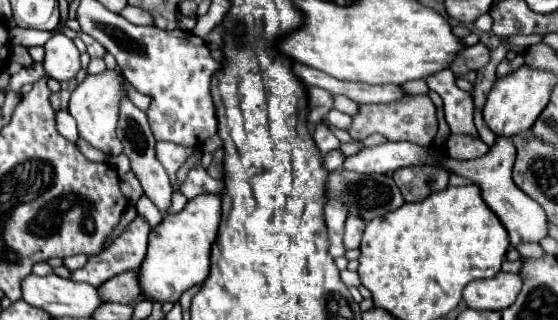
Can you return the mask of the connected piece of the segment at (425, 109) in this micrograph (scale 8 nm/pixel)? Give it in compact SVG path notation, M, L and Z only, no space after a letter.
M409 95L405 101L391 101L383 105L359 105L357 117L349 125L349 135L355 141L361 141L373 133L383 135L387 141L409 141L423 147L429 147L437 135L437 109L429 95Z

